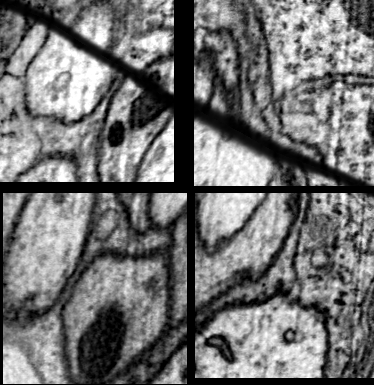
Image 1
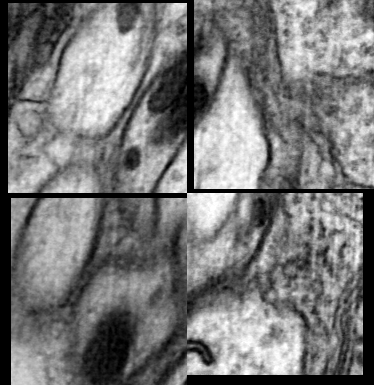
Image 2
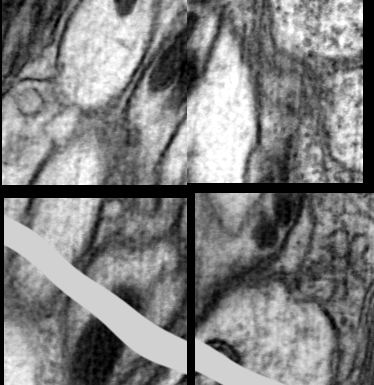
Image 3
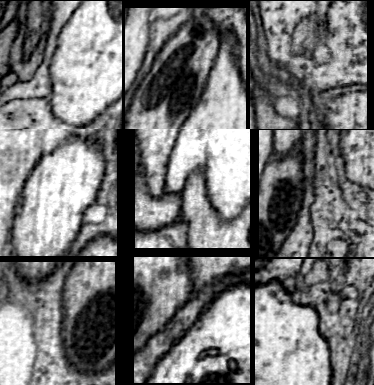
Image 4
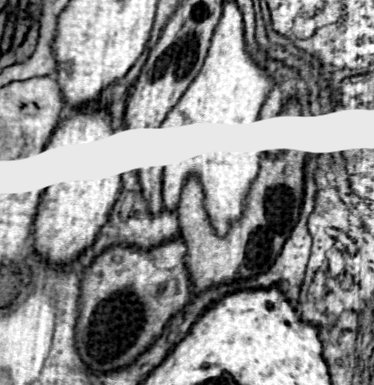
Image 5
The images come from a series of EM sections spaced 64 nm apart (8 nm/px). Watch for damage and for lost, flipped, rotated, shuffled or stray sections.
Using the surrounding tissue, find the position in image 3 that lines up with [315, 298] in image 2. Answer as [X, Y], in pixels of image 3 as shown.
[340, 298]

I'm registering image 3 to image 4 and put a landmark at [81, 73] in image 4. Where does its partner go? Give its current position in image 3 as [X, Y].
[90, 56]

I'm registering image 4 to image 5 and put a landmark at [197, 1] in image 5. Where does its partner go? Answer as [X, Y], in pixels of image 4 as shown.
[195, 20]

